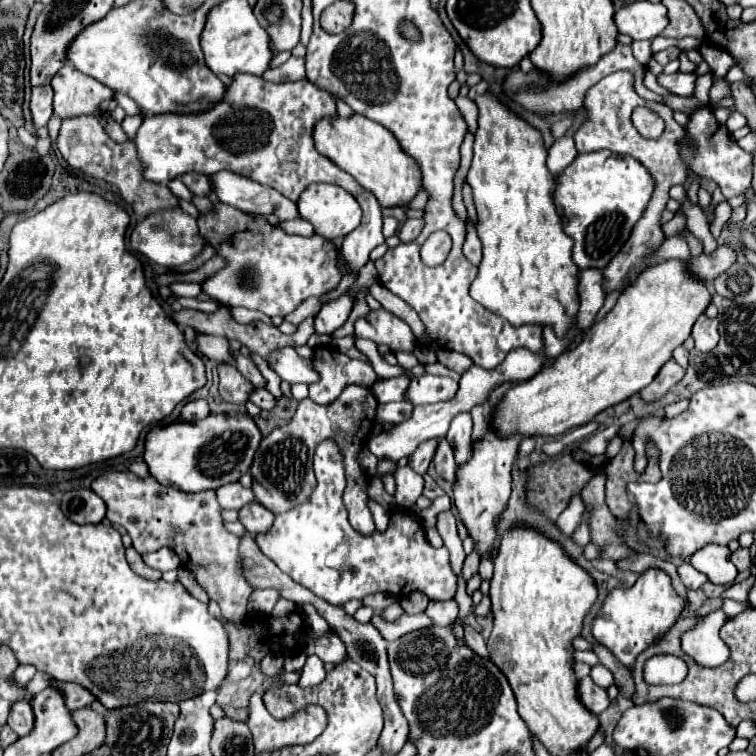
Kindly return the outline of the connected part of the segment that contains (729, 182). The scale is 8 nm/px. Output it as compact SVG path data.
M712 106L696 110L690 116L686 132L694 140L694 150L684 150L682 156L688 162L688 166L694 170L694 174L714 180L720 186L724 198L746 194L752 188L752 176L754 176L752 156L748 152L744 152L736 144L736 140L732 138L732 134L724 126L716 124L716 120L714 120L714 108Z

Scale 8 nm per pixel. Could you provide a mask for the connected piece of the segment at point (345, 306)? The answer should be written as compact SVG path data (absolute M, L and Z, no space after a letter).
M348 292L340 294L334 300L328 300L322 306L322 310L316 314L314 319L315 332L318 332L318 334L332 334L338 328L342 328L344 322L348 320L348 316L350 316L352 304L354 304L354 300Z

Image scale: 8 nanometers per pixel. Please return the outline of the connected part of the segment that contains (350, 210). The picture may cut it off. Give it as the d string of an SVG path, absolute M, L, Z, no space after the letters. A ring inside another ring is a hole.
M318 182L318 184L310 184L298 200L298 212L304 220L308 220L314 226L314 232L318 236L324 236L328 240L334 240L338 236L346 236L350 234L358 224L360 224L360 216L362 210L356 202L356 198L346 192L344 188L336 186L336 184L326 184L326 182Z

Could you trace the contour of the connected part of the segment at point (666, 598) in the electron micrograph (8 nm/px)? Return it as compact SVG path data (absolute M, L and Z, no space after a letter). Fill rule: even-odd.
M648 568L638 576L632 588L612 590L606 596L606 602L592 624L592 634L600 644L608 646L620 662L632 666L636 656L676 622L684 606L684 600L672 588L670 576L660 568Z

